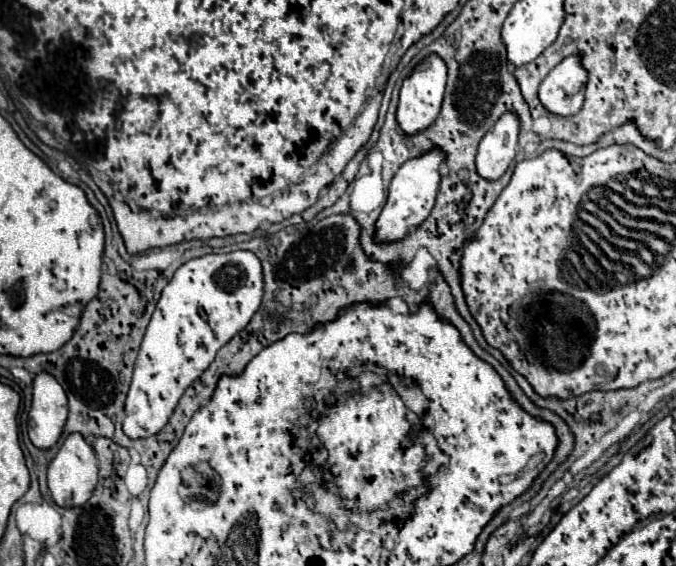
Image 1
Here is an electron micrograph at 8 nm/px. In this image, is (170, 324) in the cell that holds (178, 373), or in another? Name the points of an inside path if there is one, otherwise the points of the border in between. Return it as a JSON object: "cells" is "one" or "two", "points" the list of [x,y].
{"cells":"one","points":[[173,349]]}

